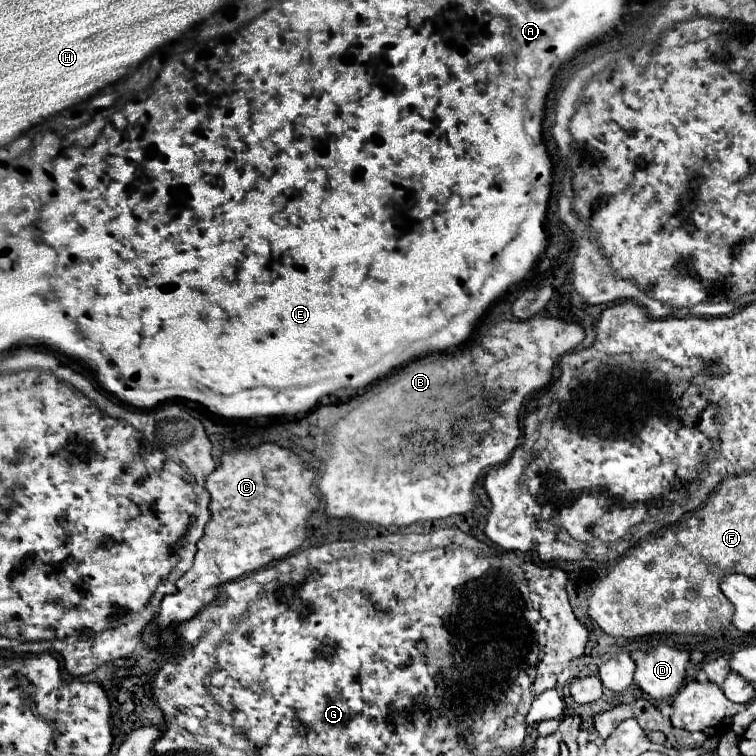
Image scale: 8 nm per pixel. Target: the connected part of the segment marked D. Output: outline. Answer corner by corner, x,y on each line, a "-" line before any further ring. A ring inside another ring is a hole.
666,643
632,651
632,659
636,661
636,683
654,699
674,695
686,677
688,657
688,651

